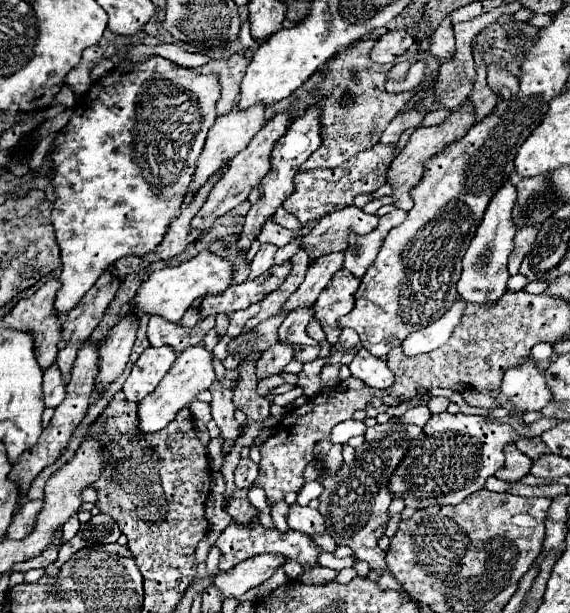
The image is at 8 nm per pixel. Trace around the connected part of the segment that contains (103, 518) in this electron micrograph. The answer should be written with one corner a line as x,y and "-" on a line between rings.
98,514
94,518
90,518
86,524
80,524
80,530
76,532
76,536
66,542
60,552
58,552
58,560
56,564
48,566
46,568
46,574
58,574
60,566
80,548
84,546
94,546
94,544
110,544
110,542
116,542
120,536
120,528
116,526
116,522
106,516
106,514

